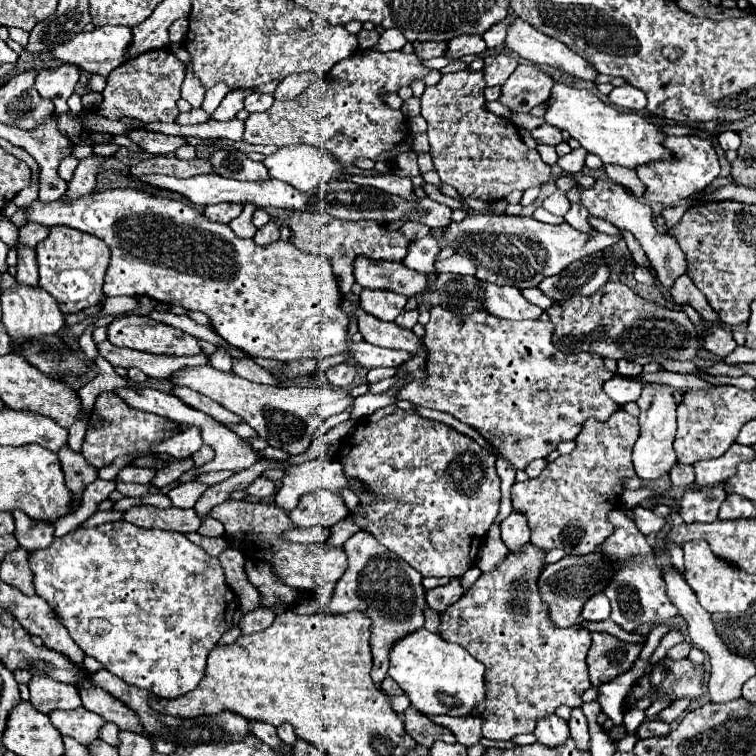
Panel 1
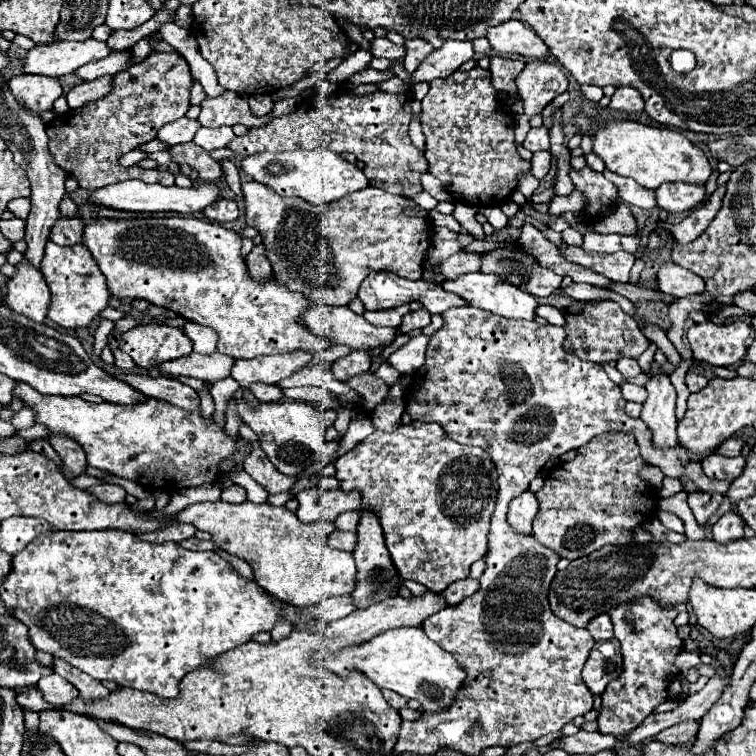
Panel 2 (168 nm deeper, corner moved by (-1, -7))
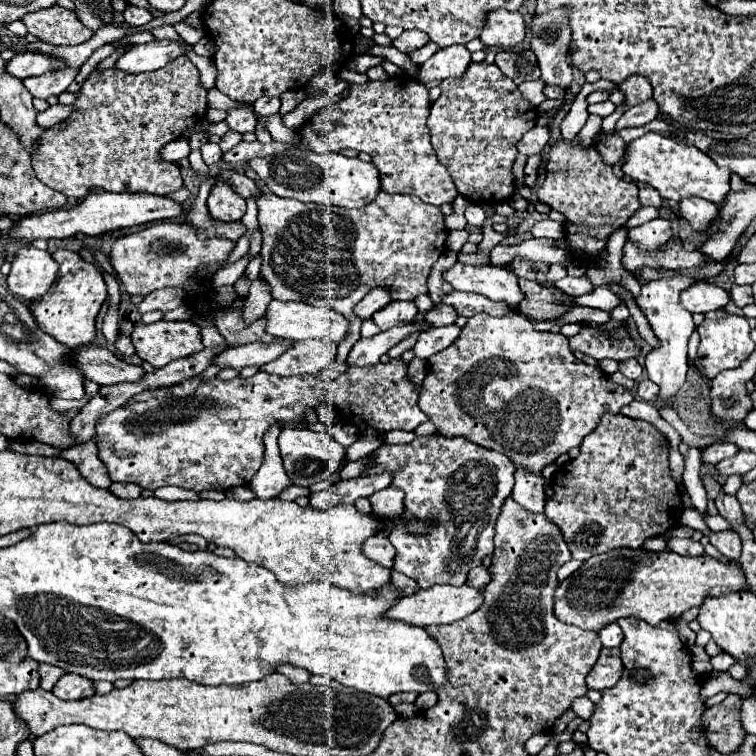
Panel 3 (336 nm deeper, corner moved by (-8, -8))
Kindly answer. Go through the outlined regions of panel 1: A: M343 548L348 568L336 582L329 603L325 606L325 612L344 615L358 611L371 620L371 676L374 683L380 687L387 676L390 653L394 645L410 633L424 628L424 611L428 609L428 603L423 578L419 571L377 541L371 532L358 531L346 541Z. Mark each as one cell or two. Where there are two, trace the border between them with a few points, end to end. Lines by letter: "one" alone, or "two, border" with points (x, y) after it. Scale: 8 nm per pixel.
A: one

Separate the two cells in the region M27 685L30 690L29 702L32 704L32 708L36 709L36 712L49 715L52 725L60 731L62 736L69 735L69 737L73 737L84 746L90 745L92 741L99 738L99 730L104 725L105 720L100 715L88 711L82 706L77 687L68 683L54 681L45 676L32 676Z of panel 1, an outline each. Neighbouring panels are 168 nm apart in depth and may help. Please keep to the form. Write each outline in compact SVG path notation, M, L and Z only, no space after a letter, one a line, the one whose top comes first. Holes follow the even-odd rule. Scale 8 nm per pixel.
M32 676L27 684L29 702L36 712L49 715L52 710L72 710L82 706L79 690L50 677Z
M83 706L72 710L52 710L49 717L62 736L69 735L84 746L99 738L100 727L105 722L100 715Z

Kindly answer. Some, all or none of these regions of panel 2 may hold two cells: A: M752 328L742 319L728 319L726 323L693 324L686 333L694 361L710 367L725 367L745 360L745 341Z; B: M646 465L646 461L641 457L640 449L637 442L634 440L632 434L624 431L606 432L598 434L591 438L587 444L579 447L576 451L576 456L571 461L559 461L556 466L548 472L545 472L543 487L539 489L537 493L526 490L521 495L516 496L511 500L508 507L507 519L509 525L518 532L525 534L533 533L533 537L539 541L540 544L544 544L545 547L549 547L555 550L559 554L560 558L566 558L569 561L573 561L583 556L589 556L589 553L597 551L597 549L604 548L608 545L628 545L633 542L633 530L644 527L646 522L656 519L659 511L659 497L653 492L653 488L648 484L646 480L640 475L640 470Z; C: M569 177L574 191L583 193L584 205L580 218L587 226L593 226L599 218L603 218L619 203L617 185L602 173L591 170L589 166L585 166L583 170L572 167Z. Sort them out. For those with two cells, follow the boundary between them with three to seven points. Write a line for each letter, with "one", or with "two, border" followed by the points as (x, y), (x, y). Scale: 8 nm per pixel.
A: one
B: two, border (535, 493), (534, 496), (538, 501), (538, 510), (532, 519), (532, 532)
C: one

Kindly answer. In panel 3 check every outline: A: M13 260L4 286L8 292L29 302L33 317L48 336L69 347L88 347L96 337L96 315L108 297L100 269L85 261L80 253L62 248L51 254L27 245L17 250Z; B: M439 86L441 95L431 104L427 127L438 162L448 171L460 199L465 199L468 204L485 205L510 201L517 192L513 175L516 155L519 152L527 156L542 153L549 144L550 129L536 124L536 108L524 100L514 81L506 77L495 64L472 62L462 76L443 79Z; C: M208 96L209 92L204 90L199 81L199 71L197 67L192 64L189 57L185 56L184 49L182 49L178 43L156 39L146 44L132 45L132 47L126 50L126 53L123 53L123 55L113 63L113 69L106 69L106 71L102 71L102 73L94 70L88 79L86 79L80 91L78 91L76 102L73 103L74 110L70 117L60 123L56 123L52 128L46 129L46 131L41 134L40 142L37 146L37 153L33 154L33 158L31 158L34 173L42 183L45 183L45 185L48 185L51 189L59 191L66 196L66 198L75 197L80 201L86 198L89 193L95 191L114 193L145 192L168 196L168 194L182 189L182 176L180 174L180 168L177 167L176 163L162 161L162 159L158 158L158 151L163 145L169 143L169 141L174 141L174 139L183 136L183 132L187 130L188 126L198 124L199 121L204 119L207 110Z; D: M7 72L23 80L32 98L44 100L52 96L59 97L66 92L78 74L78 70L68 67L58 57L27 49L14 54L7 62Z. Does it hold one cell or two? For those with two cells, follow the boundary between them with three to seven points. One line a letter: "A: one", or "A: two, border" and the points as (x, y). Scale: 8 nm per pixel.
A: two, border (51, 254), (58, 267), (55, 278), (45, 293), (29, 302)
B: two, border (536, 125), (534, 124), (515, 144), (519, 151)
C: two, border (184, 55), (179, 54), (163, 66), (145, 72), (128, 73), (118, 68), (113, 68)
D: two, border (67, 68), (27, 76), (23, 80)

